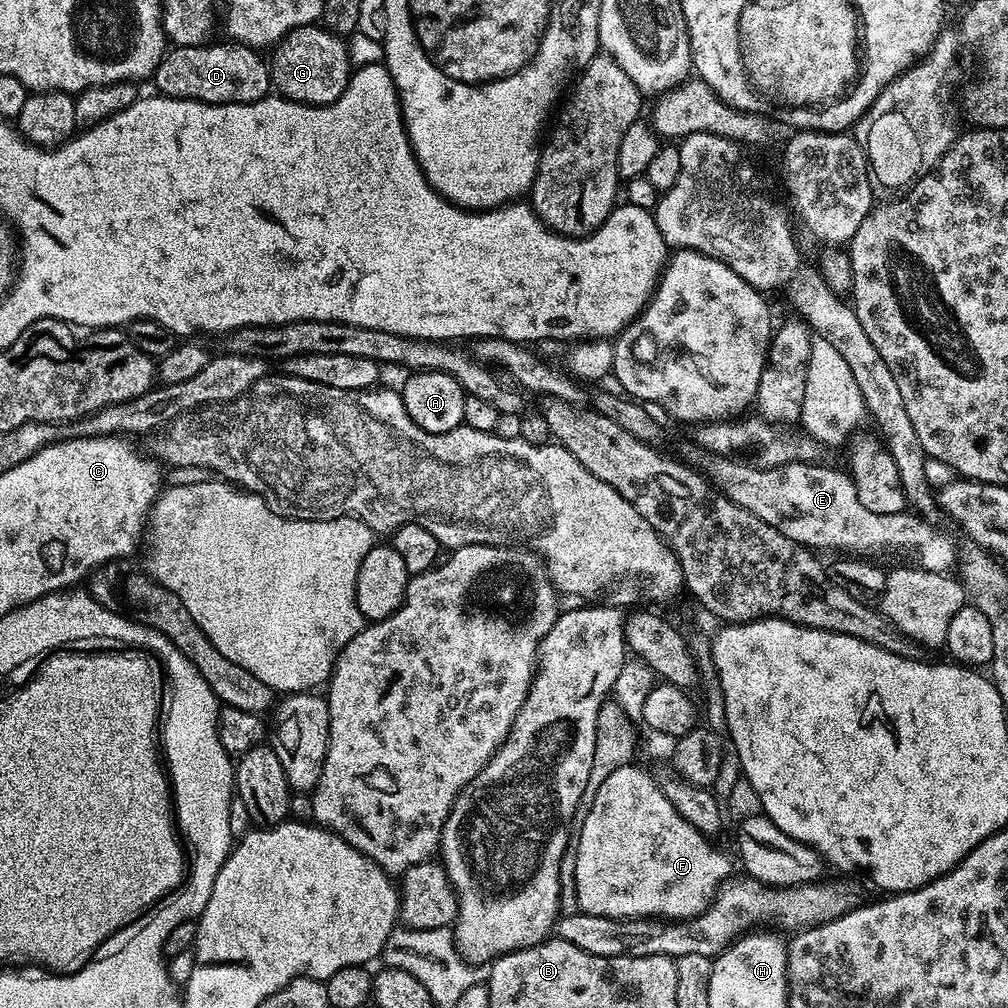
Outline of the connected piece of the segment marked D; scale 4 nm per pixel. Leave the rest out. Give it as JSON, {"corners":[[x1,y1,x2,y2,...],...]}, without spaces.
{"corners":[[235,42,212,43,169,47,154,73,155,91,175,100,200,100,203,104,253,104,269,95,273,87,270,64,257,49]]}

